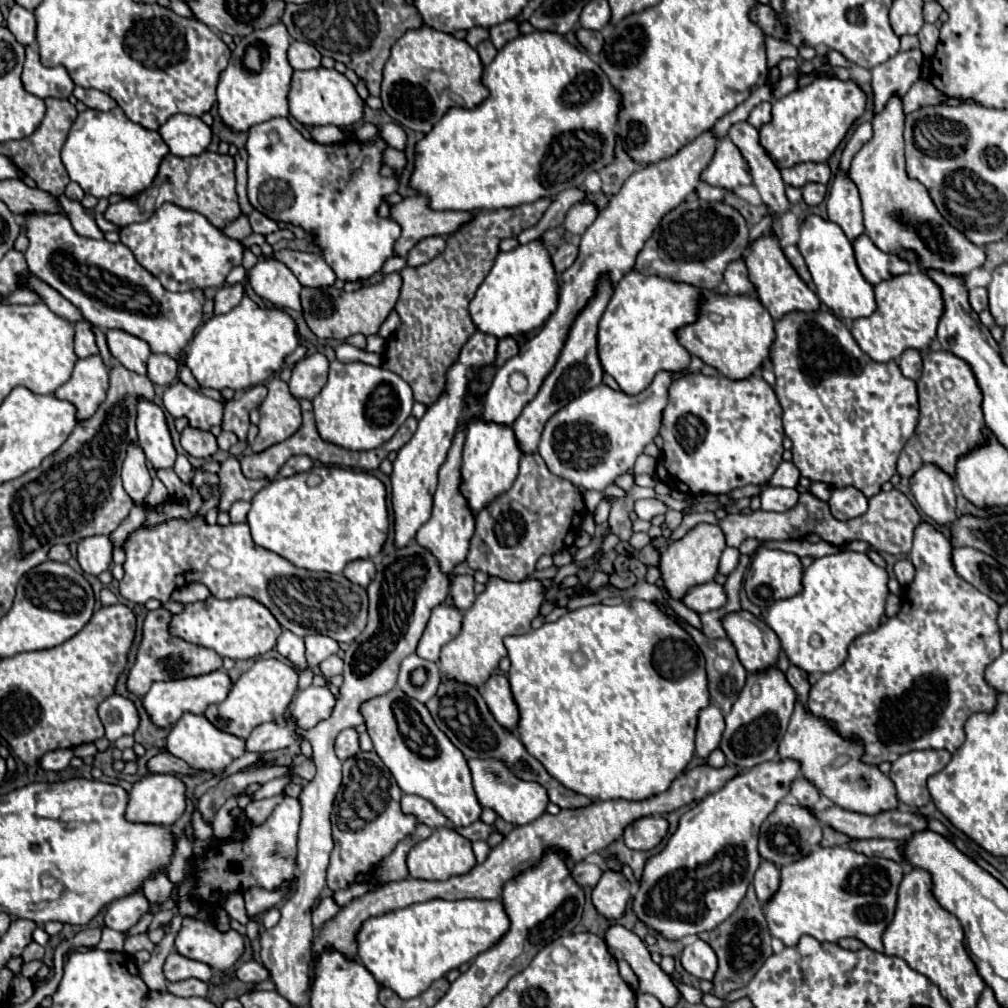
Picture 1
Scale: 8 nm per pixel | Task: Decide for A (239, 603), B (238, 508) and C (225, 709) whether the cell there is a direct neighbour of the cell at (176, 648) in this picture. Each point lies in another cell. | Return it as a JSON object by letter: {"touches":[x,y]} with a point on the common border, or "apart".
{"A":{"touches":[191,642]},"B":"apart","C":"apart"}

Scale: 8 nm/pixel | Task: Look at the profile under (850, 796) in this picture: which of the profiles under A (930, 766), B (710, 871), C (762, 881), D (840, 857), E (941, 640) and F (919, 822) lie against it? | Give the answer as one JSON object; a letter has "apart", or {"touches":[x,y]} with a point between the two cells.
{"A":{"touches":[895,789]},"B":{"touches":[793,760]},"C":"apart","D":"apart","E":{"touches":[843,734]},"F":{"touches":[862,812]}}

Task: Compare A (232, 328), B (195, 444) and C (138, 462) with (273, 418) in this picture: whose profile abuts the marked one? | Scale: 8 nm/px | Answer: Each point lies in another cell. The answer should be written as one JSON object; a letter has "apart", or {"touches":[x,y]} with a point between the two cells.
{"A":{"touches":[270,377]},"B":"apart","C":"apart"}

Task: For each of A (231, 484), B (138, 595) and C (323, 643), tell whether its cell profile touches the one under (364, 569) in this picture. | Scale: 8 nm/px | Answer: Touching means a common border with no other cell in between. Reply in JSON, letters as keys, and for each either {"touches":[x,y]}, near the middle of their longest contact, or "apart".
{"A":"apart","B":{"touches":[353,581]},"C":"apart"}

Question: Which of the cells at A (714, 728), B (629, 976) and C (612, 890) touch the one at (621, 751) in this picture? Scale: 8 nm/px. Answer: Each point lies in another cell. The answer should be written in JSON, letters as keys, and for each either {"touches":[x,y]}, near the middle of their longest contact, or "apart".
{"A":{"touches":[696,726]},"B":"apart","C":"apart"}

